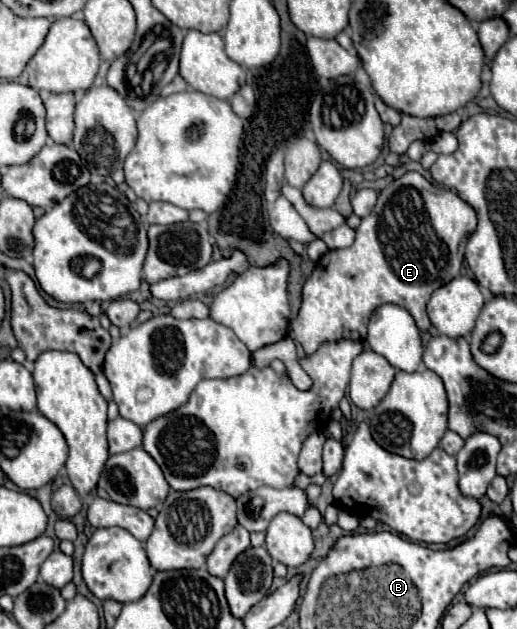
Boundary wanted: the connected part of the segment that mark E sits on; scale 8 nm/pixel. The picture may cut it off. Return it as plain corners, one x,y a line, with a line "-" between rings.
419,172
403,174
401,178
393,180
387,188
379,192
373,212
367,218
363,218
361,226
355,230
357,232
355,242
343,250
329,250
319,258
321,262
315,264
313,274
307,278
303,286
301,308
297,318
291,322
289,338
293,340
297,338
307,356
315,354
319,346
323,346
325,342
335,342
343,338
363,342
367,334
369,316
377,306
385,302
405,308
413,316
421,332
429,330
431,322
427,318
425,304
437,288
445,286
447,282
459,276
463,266
465,244
475,228
477,228
477,212
455,192
445,190
443,194
437,194
435,186
429,180
425,180

